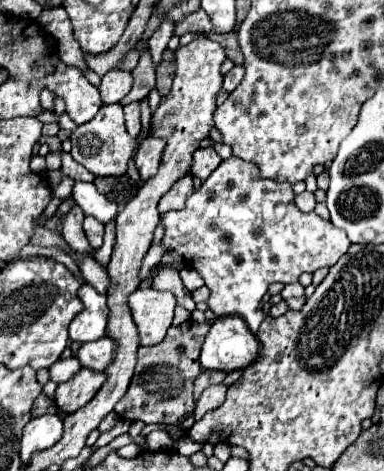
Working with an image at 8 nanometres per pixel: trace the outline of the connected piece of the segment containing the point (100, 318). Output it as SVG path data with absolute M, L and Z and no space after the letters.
M82 285L78 297L84 303L84 311L70 323L70 341L88 343L106 337L110 311L106 305L106 295L98 295L94 287Z

